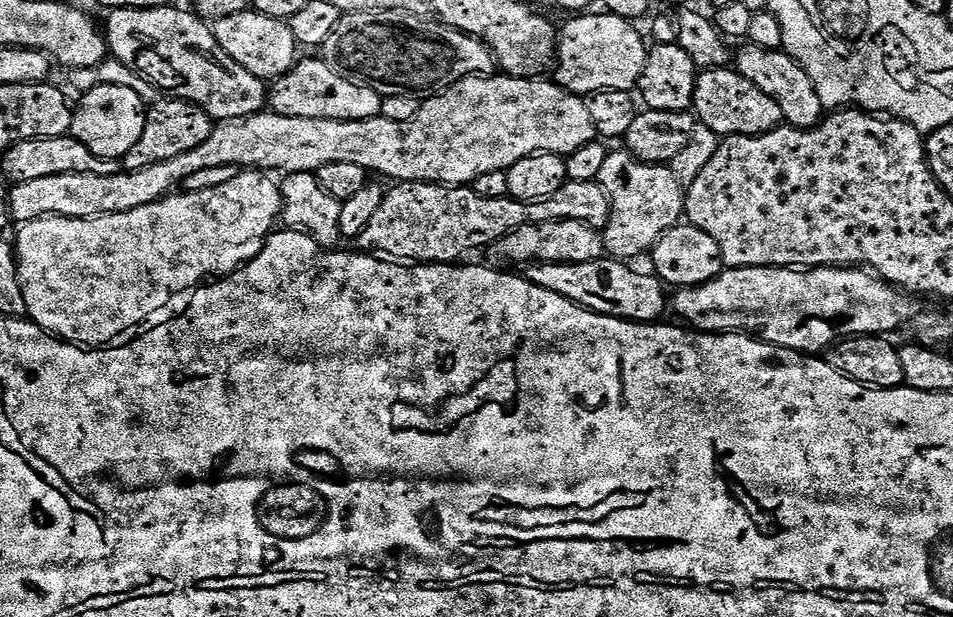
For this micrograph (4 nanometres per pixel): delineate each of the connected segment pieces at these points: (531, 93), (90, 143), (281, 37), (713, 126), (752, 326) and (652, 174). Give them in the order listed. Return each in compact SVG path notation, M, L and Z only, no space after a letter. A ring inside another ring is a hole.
M507 74L469 76L449 90L432 94L423 101L420 113L411 122L369 122L366 120L315 120L279 115L265 110L247 120L220 122L210 138L190 152L163 160L138 172L122 170L113 176L102 174L50 174L50 178L33 178L30 182L12 184L8 206L17 225L41 220L43 216L65 216L71 220L90 220L93 216L109 216L115 212L138 210L138 206L153 204L175 193L190 174L214 166L238 166L242 170L272 170L285 168L285 173L317 173L322 166L334 162L354 162L369 173L381 172L392 182L431 182L449 186L471 185L482 174L513 168L522 158L536 152L556 152L565 158L597 139L596 127L590 116L588 100L567 92L548 78L516 80Z
M105 82L92 88L75 105L72 113L71 135L82 142L98 158L120 160L142 138L146 127L146 105L143 100L130 90L127 84Z
M249 10L234 14L231 18L222 18L214 25L214 31L222 50L226 50L238 66L246 66L246 70L250 70L250 74L259 80L275 82L298 63L298 45L285 21L266 18L266 14Z
M717 67L720 76L709 76L707 72L696 81L696 98L694 101L694 112L699 123L717 133L720 138L727 136L762 136L760 128L767 132L777 127L781 123L780 107L778 102L771 96L762 94L754 82L750 82L746 77L736 80L740 74L735 71L731 76L724 76L727 67ZM756 124L756 128L752 128Z
M818 267L809 268L807 270L797 270L795 268L728 268L720 273L710 282L700 285L698 288L681 288L674 296L674 308L676 304L676 312L681 316L685 325L691 326L697 332L710 332L713 334L751 334L753 337L759 338L766 344L777 344L779 348L789 348L795 352L805 354L820 354L825 350L831 349L837 342L854 336L879 336L892 334L888 332L896 332L903 324L908 324L916 316L916 304L911 295L907 291L895 288L895 283L881 280L879 276L871 271L865 270L863 267Z
M627 150L609 151L599 176L612 203L610 222L602 229L609 257L632 262L635 256L651 253L665 234L686 216L686 186L667 164L647 164Z

